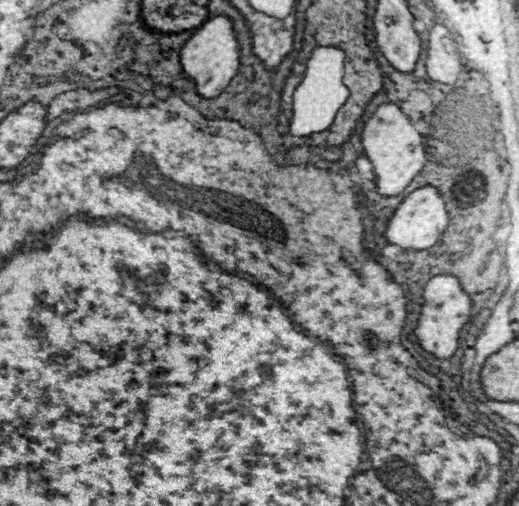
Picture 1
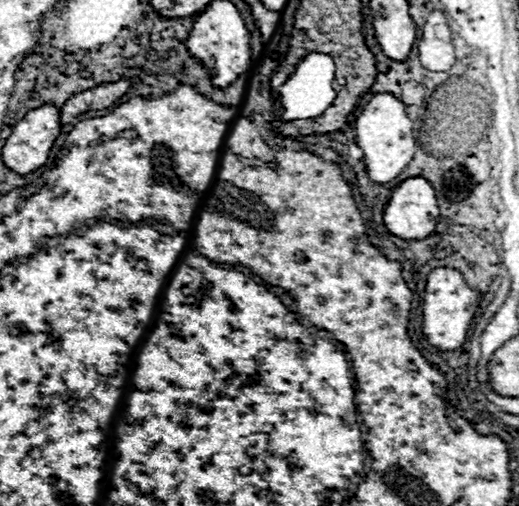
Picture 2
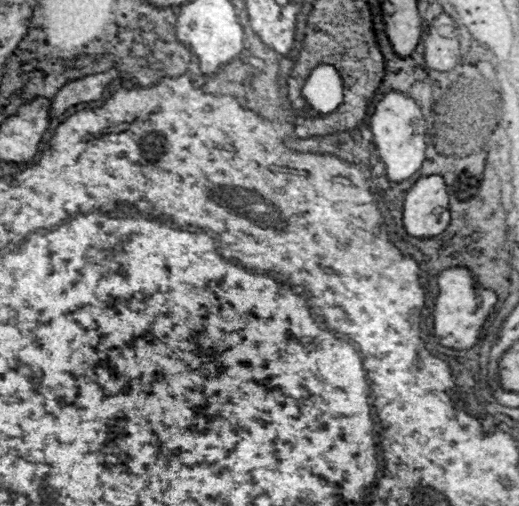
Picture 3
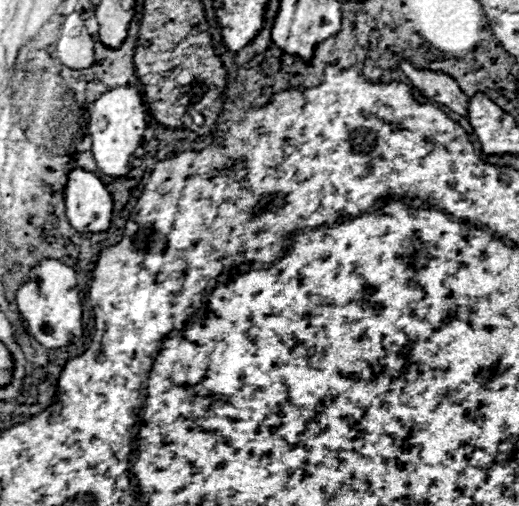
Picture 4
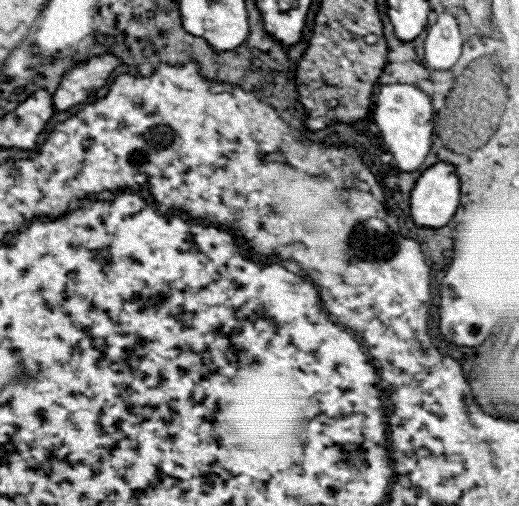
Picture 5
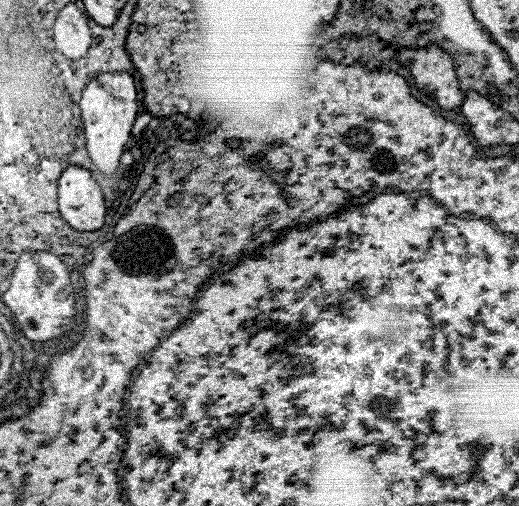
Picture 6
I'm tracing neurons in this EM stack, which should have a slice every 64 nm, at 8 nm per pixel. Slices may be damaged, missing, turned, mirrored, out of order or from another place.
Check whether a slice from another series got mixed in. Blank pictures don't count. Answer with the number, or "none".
none

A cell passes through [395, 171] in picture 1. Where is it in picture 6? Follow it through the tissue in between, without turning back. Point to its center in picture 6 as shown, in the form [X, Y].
[108, 109]

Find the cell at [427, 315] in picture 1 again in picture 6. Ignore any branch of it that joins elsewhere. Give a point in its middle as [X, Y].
[40, 295]

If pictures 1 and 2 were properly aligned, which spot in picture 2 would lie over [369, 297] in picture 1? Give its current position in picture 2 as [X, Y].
[369, 290]

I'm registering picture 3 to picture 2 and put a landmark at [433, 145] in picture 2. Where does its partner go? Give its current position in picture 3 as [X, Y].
[441, 148]

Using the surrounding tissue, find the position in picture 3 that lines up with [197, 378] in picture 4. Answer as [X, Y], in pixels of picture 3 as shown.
[321, 378]

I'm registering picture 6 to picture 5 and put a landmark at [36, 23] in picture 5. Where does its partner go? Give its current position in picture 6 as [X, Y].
[483, 24]

